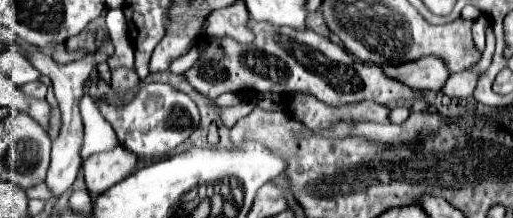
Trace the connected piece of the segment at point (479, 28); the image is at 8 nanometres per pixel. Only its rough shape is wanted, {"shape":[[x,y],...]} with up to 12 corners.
{"shape":[[485,16],[473,20],[473,40],[485,50]]}

